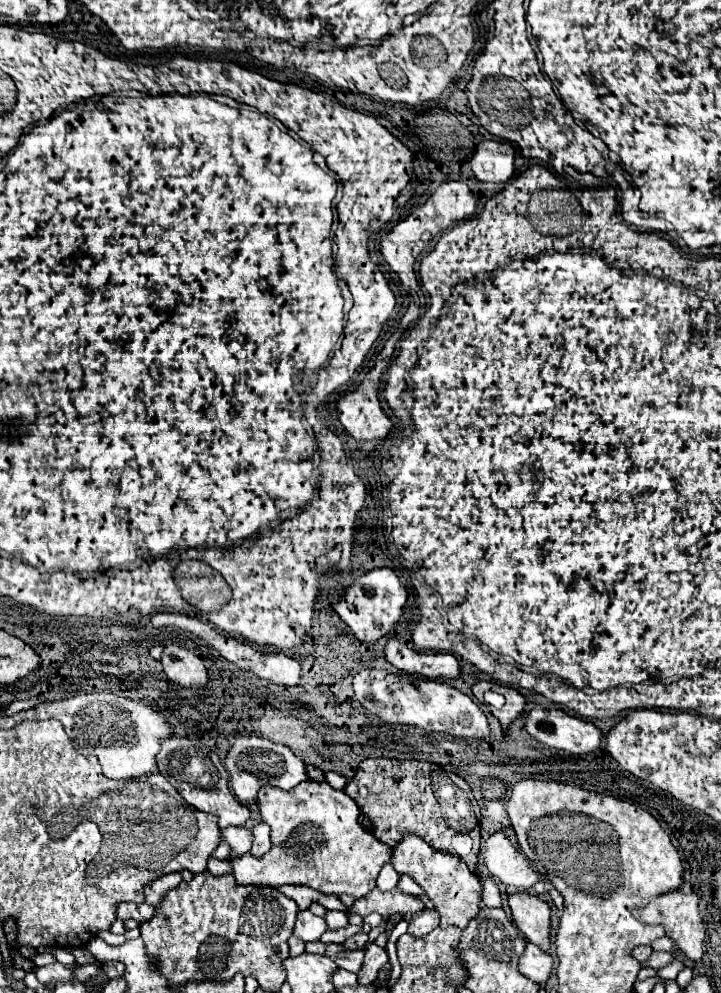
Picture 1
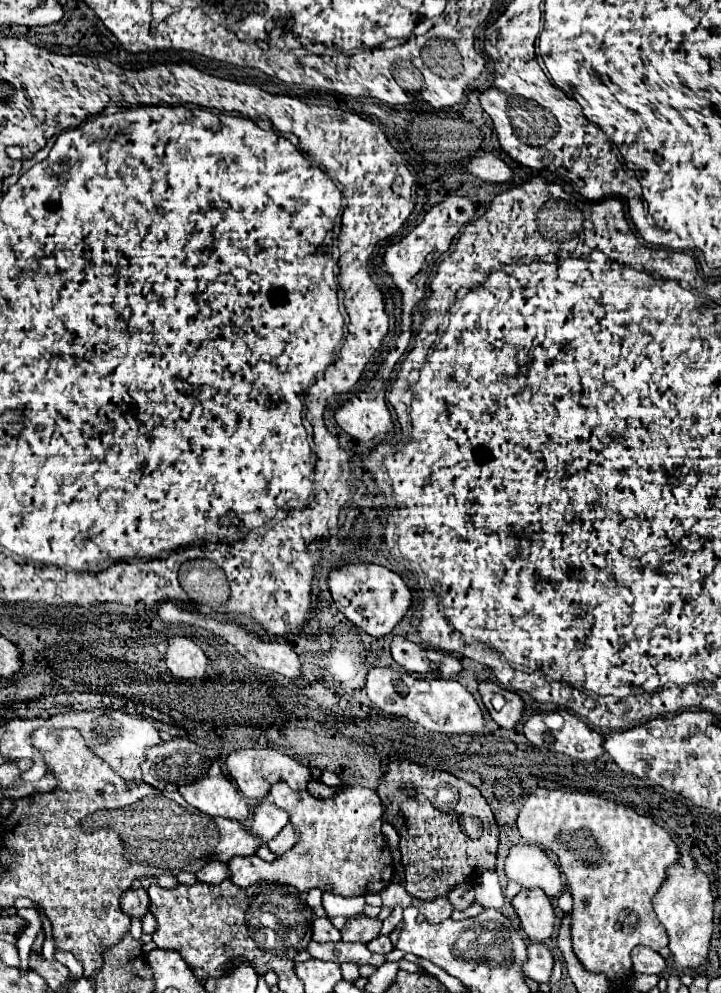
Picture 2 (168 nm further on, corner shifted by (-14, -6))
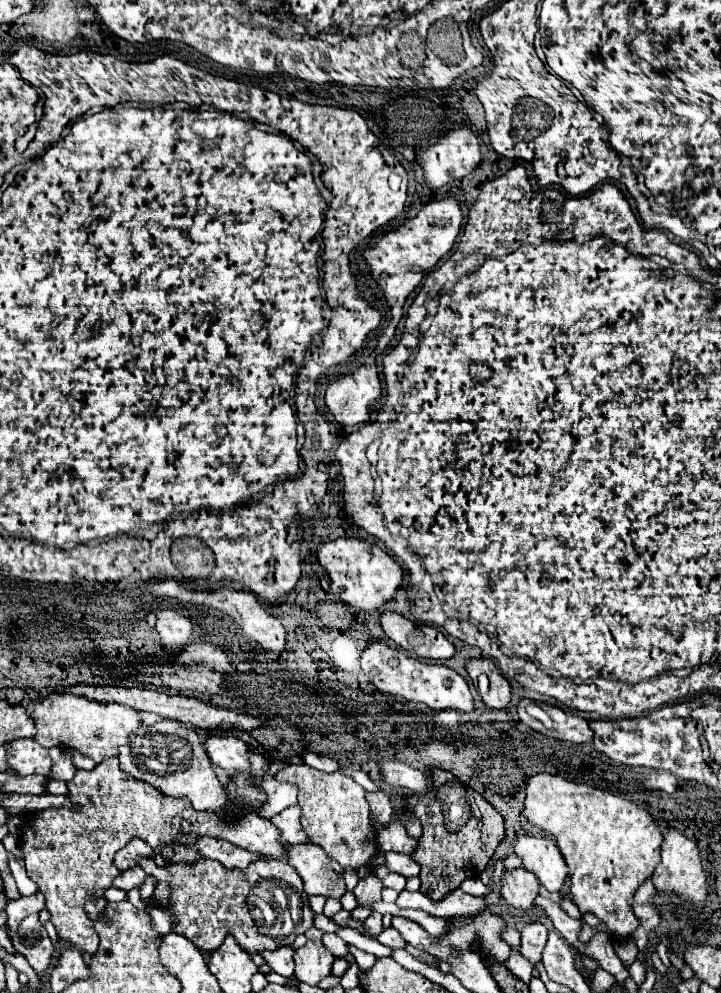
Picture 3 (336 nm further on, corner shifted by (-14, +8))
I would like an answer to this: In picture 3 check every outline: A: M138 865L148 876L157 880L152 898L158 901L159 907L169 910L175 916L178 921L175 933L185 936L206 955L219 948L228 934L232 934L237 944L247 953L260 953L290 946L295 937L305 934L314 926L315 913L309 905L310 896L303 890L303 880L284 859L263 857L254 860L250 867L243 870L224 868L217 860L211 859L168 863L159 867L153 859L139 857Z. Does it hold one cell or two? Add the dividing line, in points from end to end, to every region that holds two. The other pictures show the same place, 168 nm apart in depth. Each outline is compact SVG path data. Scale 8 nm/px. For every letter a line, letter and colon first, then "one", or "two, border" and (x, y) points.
A: one

